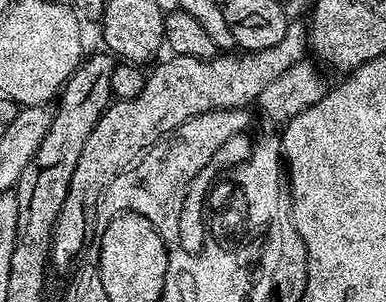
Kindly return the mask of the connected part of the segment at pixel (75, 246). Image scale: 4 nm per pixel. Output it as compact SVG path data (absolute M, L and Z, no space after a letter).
M296 19L290 20L283 39L279 39L275 47L245 51L237 55L241 57L229 56L233 55L218 55L209 61L166 56L162 65L152 66L153 74L150 72L146 76L145 86L139 95L130 101L114 100L102 113L91 135L87 135L87 143L83 143L83 155L79 155L79 163L75 163L69 194L67 199L63 199L63 207L53 225L52 264L54 261L57 265L68 266L75 255L82 252L91 225L91 214L102 200L102 193L118 173L133 165L146 150L162 138L168 138L193 116L216 109L252 106L271 79L279 79L287 67L306 60L306 26L302 22L300 25Z

